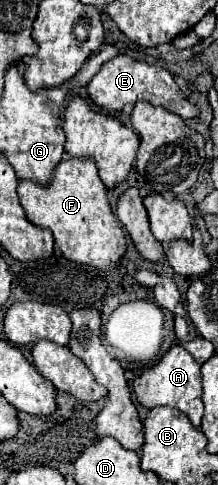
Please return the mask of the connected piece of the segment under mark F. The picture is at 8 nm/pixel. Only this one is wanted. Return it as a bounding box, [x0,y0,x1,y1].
[17,160,127,272]

